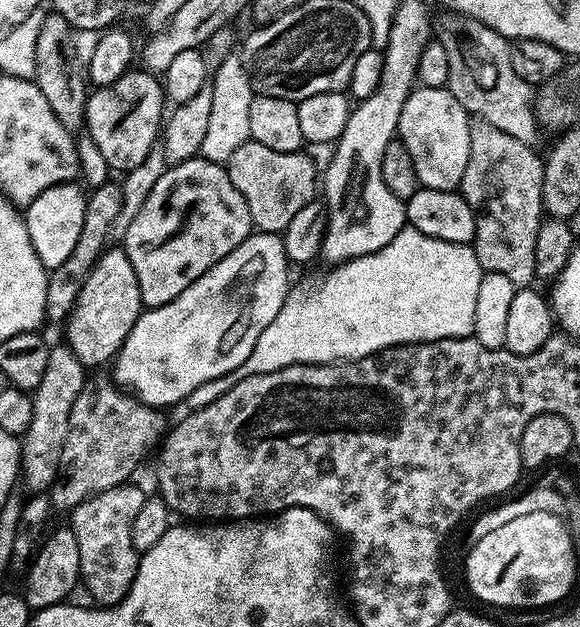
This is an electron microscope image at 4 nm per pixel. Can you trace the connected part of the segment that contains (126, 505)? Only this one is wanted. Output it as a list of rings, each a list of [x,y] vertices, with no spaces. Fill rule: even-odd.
[[[125,482],[116,488],[99,492],[97,496],[83,500],[70,513],[70,527],[74,530],[74,538],[78,538],[82,588],[100,606],[111,606],[126,598],[140,565],[140,556],[130,538],[130,526],[134,526],[134,518],[146,499],[146,492],[134,485]]]

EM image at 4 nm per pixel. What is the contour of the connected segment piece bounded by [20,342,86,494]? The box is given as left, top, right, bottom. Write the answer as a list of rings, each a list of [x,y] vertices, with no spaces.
[[[53,343],[48,350],[42,382],[38,382],[35,392],[31,393],[34,418],[30,422],[30,430],[24,432],[20,446],[22,484],[29,488],[29,493],[47,493],[55,482],[62,458],[62,446],[66,442],[66,430],[70,426],[70,410],[74,410],[74,401],[78,399],[78,394],[82,394],[85,383],[85,366],[74,354],[74,350],[70,350],[67,343]]]

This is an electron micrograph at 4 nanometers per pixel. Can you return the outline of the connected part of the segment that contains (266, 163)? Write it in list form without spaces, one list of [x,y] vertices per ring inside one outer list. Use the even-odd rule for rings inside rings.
[[[250,138],[230,154],[226,161],[228,177],[234,182],[234,190],[246,198],[255,231],[283,234],[294,214],[317,199],[318,168],[316,172],[316,164],[306,152],[270,150],[270,146],[262,146],[262,142]]]

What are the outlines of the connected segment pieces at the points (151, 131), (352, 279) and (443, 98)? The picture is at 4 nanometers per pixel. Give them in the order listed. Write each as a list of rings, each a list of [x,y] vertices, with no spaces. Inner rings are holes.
[[[129,70],[124,73],[122,78],[118,78],[118,82],[89,91],[88,101],[84,107],[83,127],[86,129],[86,135],[94,138],[94,146],[98,146],[98,151],[102,154],[102,158],[106,158],[109,169],[117,174],[134,170],[134,166],[140,166],[146,160],[161,137],[162,123],[166,118],[166,107],[164,108],[166,97],[163,83],[147,70],[136,71]]]
[[[406,226],[394,234],[382,250],[335,265],[309,292],[293,287],[284,299],[282,310],[278,310],[278,318],[274,318],[274,322],[262,330],[258,342],[254,342],[250,358],[246,358],[238,370],[198,386],[190,397],[191,407],[210,406],[210,402],[226,394],[226,390],[233,388],[239,380],[254,374],[266,374],[295,364],[339,364],[346,360],[361,360],[388,348],[398,348],[401,344],[425,344],[442,338],[472,336],[478,282],[482,282],[483,277],[472,244],[442,242],[442,238],[430,238],[430,234]]]
[[[417,87],[406,98],[396,127],[398,139],[410,152],[419,183],[425,188],[454,192],[459,189],[470,158],[470,113],[443,88]]]

